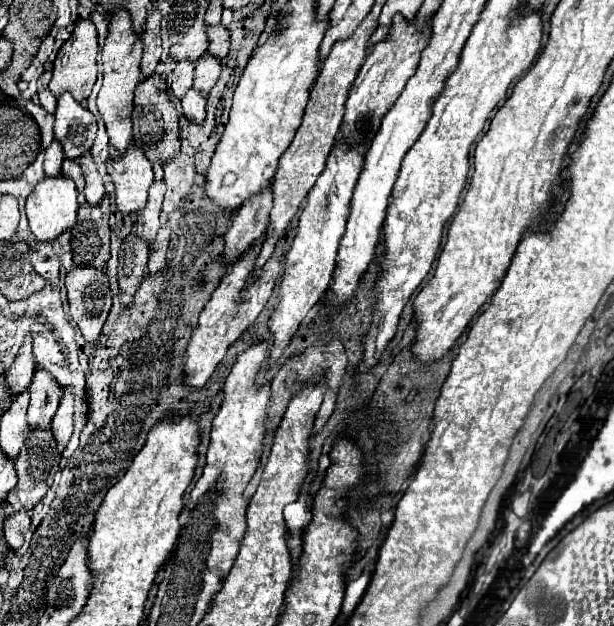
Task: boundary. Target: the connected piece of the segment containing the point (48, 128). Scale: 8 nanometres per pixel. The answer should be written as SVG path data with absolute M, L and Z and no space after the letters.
M27 102L25 108L27 108L27 112L33 116L33 120L35 120L37 126L39 126L39 132L41 132L41 148L45 150L45 148L55 140L55 136L53 136L55 116L49 114L49 112L45 112L45 110L43 110L39 104L35 104L35 102Z

